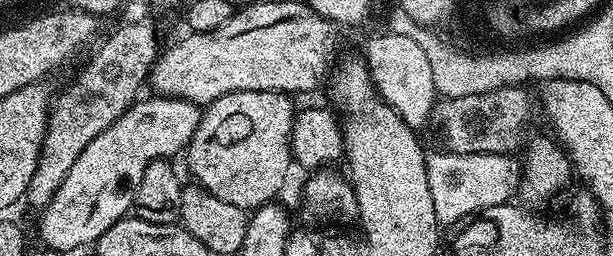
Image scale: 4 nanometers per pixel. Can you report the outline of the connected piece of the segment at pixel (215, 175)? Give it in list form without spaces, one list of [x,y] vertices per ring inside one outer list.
[[[239,90],[238,92],[230,92],[226,96],[222,96],[203,107],[198,128],[186,147],[188,170],[196,177],[193,178],[195,185],[201,186],[203,190],[209,190],[214,196],[218,196],[218,200],[226,200],[226,204],[234,204],[238,209],[245,212],[251,212],[256,207],[265,206],[268,202],[273,201],[277,197],[276,193],[283,188],[284,181],[288,178],[288,169],[293,169],[294,166],[292,156],[292,124],[296,120],[298,110],[297,107],[292,107],[292,102],[293,99],[282,92],[274,92],[273,90]]]

